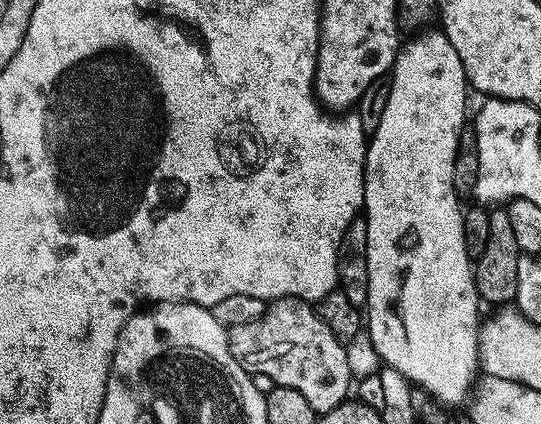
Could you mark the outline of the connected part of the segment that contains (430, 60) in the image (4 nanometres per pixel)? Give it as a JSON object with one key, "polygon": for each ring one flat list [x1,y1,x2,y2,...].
{"polygon":[[426,31,411,38,412,41,397,52,390,70,390,99,386,99,386,111,382,111,382,123,370,135,367,142,368,154,364,156,364,208,362,216,366,223,366,259,368,260,368,304,366,306,366,332,373,341,379,360,385,366,393,368,405,377,417,390,425,389,429,398,435,399,441,406,456,405,464,396,471,394,476,373,480,369,480,327,482,302,480,292,476,290,476,274,473,258,466,251,464,238,464,209,460,201,461,194,454,191,454,155,458,151,460,133,466,128,464,112,468,109,470,86,458,51,442,31]]}

